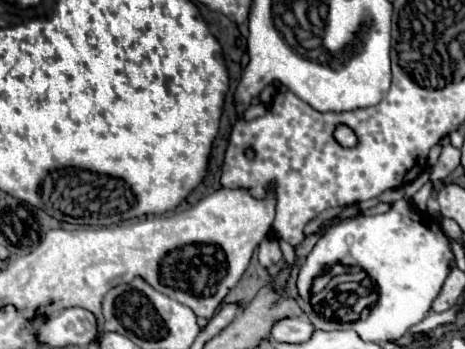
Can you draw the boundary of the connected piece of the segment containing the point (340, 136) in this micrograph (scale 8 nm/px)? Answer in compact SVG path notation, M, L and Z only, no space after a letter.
M340 125L336 131L334 131L334 137L336 141L342 145L342 147L354 147L358 143L358 139L354 137L354 133L350 133L350 129L346 129L344 125Z

